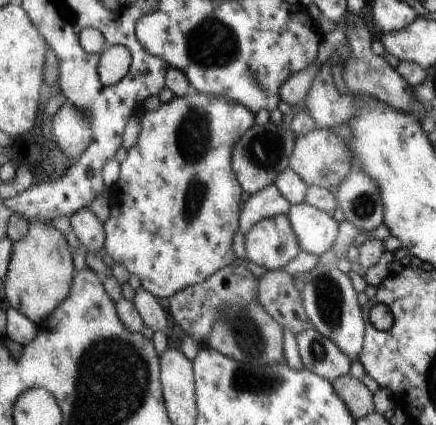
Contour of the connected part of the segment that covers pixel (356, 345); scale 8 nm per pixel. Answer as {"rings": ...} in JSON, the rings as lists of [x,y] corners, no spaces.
{"rings":[[[336,265],[314,267],[305,273],[304,290],[302,291],[302,305],[308,320],[312,322],[314,330],[324,335],[334,345],[353,361],[356,361],[364,344],[365,323],[357,295],[350,276],[342,273]]]}

